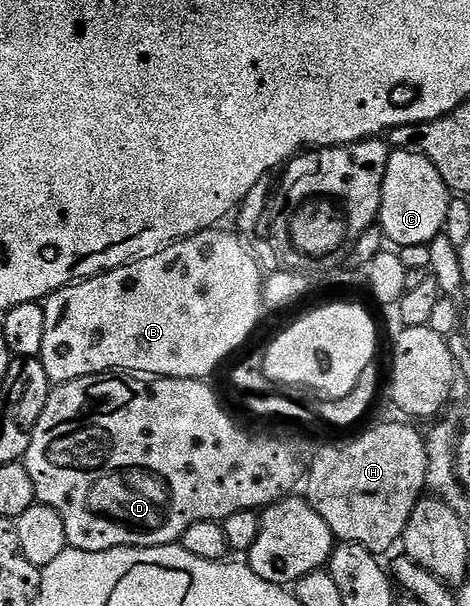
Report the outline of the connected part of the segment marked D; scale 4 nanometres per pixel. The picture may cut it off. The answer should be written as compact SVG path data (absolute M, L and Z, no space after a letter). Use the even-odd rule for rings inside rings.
M110 371L108 373L92 373L86 377L76 377L74 381L66 381L58 384L56 388L50 392L47 399L47 407L43 407L43 415L39 415L39 423L35 423L35 431L31 435L31 447L27 447L23 464L27 475L31 475L31 483L37 492L37 501L43 505L49 505L55 511L59 511L59 515L63 519L63 527L67 531L67 539L69 545L75 549L83 551L107 551L108 549L118 549L124 545L172 545L180 542L181 536L187 531L187 527L191 527L191 523L196 521L220 521L224 522L226 517L235 515L235 511L254 511L264 510L266 507L275 504L277 501L284 501L286 497L294 492L293 488L298 488L297 460L296 454L292 453L297 447L292 440L286 439L284 436L270 435L265 441L261 441L256 435L255 438L247 437L233 422L229 421L222 413L218 406L221 402L215 402L213 396L218 392L214 386L209 386L208 380L196 381L195 379L175 379L174 377L150 377L145 375L134 375L128 371Z

